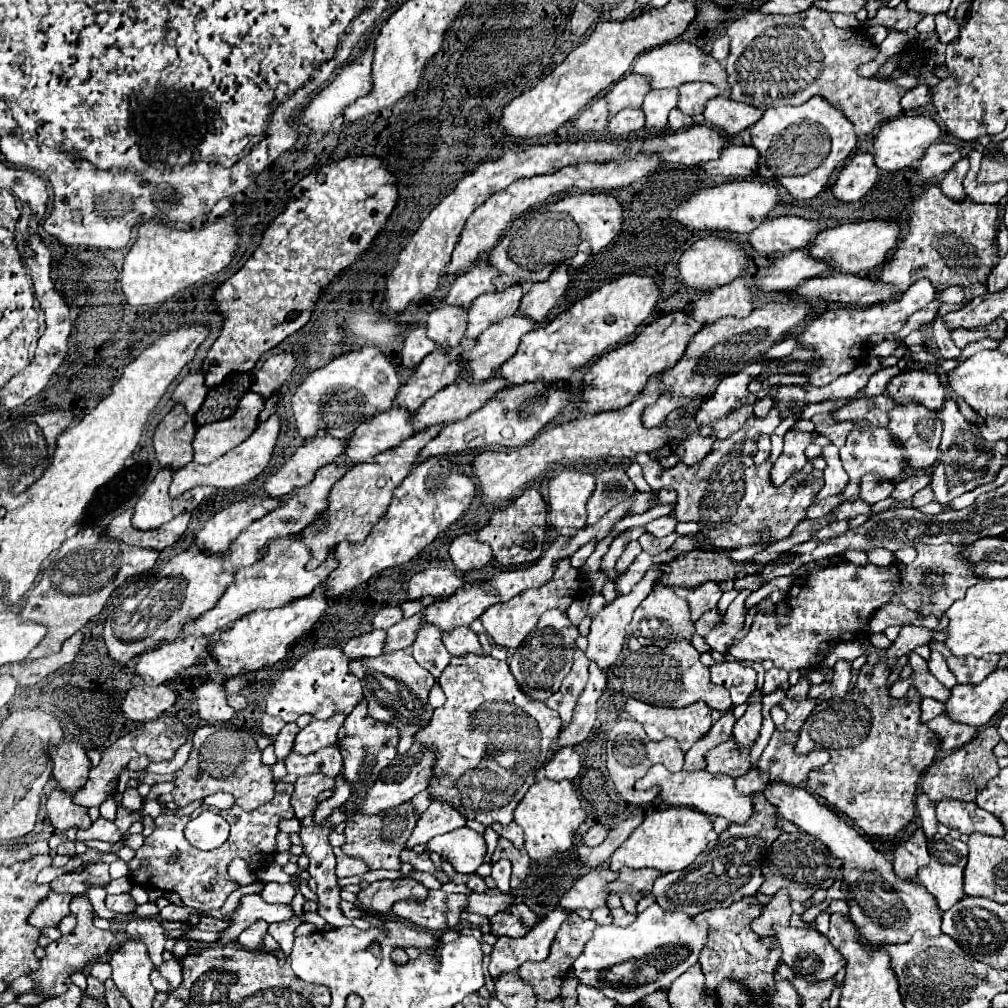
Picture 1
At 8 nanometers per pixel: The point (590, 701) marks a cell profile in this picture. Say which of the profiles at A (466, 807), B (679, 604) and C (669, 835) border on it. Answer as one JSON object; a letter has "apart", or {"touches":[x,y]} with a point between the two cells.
{"A":{"touches":[556,740]},"B":"apart","C":"apart"}

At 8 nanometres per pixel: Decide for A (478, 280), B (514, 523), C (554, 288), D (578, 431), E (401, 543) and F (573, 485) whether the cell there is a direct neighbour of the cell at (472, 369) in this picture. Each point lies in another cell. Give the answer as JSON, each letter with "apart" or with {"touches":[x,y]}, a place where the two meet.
{"A":"apart","B":"apart","C":{"touches":[531,317]},"D":"apart","E":"apart","F":"apart"}

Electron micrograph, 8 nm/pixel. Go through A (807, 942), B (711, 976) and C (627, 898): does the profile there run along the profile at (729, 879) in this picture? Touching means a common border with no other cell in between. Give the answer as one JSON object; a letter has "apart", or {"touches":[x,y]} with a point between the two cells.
{"A":"apart","B":{"touches":[721,907]},"C":{"touches":[654,882]}}

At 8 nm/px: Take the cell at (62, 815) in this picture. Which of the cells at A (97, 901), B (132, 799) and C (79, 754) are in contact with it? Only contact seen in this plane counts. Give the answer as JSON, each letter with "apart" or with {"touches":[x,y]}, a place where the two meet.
{"A":"apart","B":"apart","C":{"touches":[65,791]}}

